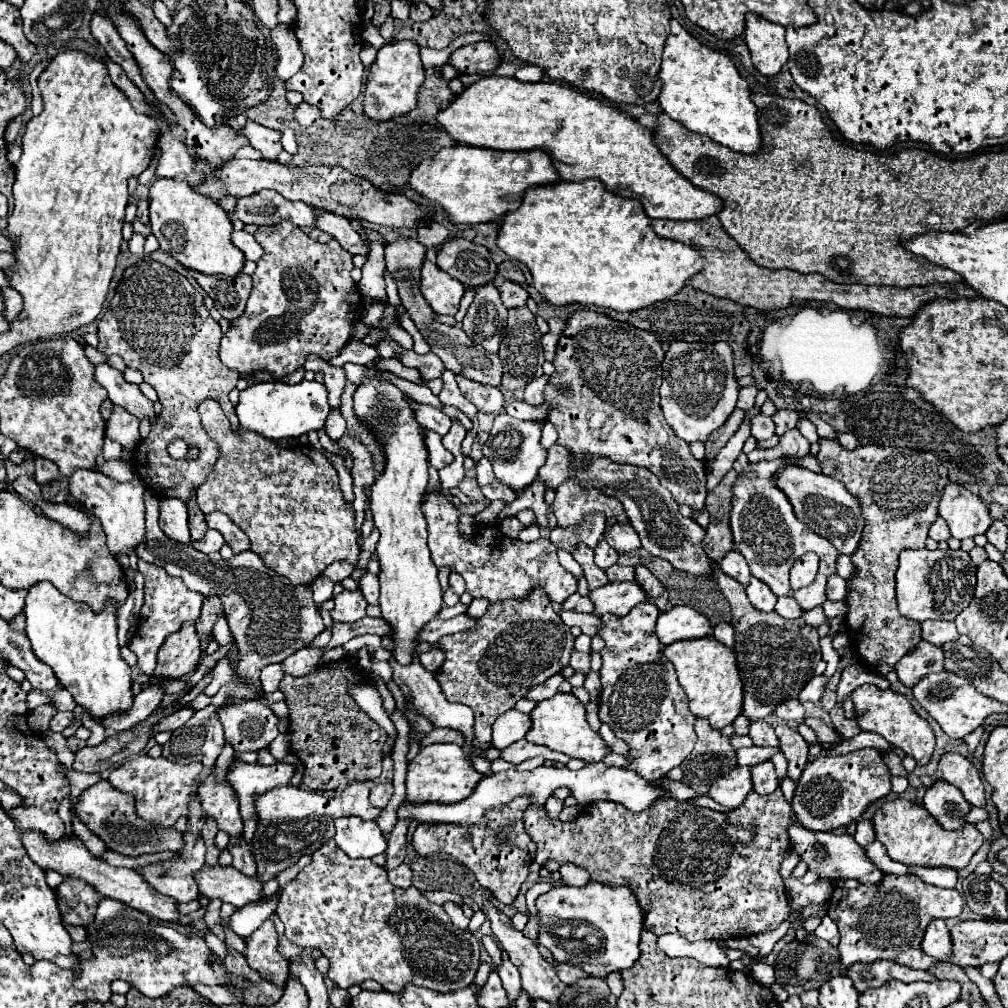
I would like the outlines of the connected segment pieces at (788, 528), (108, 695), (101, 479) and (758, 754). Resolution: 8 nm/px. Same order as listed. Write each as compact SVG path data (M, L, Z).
M786 458L776 460L760 460L756 464L748 464L746 470L736 478L734 492L732 492L732 510L730 510L730 528L734 536L736 550L746 558L752 576L762 580L770 586L776 596L784 596L790 590L788 584L788 572L792 564L806 552L816 552L820 556L820 568L814 582L806 588L800 588L794 592L794 598L802 606L802 610L812 610L814 606L820 606L826 600L826 580L836 574L836 560L840 552L822 536L806 528L802 524L786 494L774 484L776 474L790 466Z
M40 582L28 590L24 614L32 652L54 670L60 686L66 688L74 696L74 702L94 720L104 720L110 714L128 712L132 708L130 666L120 658L116 608L112 604L104 612L94 614L88 604L76 604L50 582Z
M78 470L72 476L68 476L68 488L70 494L82 500L82 504L100 518L104 532L106 532L106 544L108 550L128 554L134 550L142 538L144 538L144 500L142 494L146 490L146 484L142 484L140 478L132 482L116 482L100 472L90 472L90 470Z
M760 746L740 748L738 750L738 764L740 766L754 766L754 764L770 760L776 752L780 752L780 748L760 748Z

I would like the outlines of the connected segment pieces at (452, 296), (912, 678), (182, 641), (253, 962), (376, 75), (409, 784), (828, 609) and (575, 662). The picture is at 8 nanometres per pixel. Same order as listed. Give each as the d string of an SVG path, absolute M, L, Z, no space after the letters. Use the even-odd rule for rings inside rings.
M434 262L422 264L422 294L436 314L456 314L464 296L464 286L450 274L442 272Z
M920 640L902 660L898 660L898 664L894 666L894 672L898 674L898 680L912 688L922 676L930 674L930 672L942 672L944 666L944 652L926 642L926 640Z
M194 622L182 624L182 628L166 638L166 644L158 650L156 676L178 680L190 674L200 658L200 638Z
M264 920L248 938L244 938L244 958L252 970L278 988L284 988L290 974L290 962L278 952L278 934L272 920Z
M402 40L396 44L386 44L378 50L378 58L370 66L366 90L364 90L364 114L372 120L390 120L404 116L416 108L416 96L424 82L424 68L418 54L418 44Z
M430 744L422 746L418 756L408 764L406 776L406 800L414 804L438 802L438 804L454 804L470 796L474 784L478 784L482 776L466 764L466 756L462 756L462 748L456 744Z
M826 600L822 604L822 608L824 608L824 614L828 618L844 618L846 612L848 612L848 604L846 602L830 602L830 600Z
M574 652L574 656L570 656L570 666L576 670L576 672L584 672L588 674L588 668L590 668L590 654L584 654L584 652Z

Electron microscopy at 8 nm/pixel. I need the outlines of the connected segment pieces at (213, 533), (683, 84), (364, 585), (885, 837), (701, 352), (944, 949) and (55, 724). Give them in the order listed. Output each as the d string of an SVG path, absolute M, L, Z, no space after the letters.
M206 530L204 538L198 540L198 542L194 542L192 546L196 550L204 552L204 554L210 554L210 552L218 552L222 548L222 544L224 544L224 538L222 538L222 534L218 530Z
M676 20L670 24L672 32L666 40L660 68L664 86L658 104L670 118L682 122L688 130L710 136L714 142L734 152L754 154L762 140L756 114L758 108L752 102L748 82L740 76L734 62L726 54L700 44Z
M364 574L362 580L358 582L364 598L370 602L370 604L378 604L378 576L376 574Z
M896 798L894 802L886 802L872 818L876 840L882 842L888 850L888 856L894 862L902 862L906 866L942 866L952 870L962 870L968 866L972 854L982 846L982 834L974 828L974 824L966 824L958 832L944 830L934 816L926 812L924 806Z
M670 342L662 360L660 406L666 422L684 442L706 442L732 414L738 400L738 382L734 376L734 356L726 342Z
M932 920L926 928L924 940L922 940L922 950L942 962L950 962L952 956L952 940L950 940L950 930L946 928L944 920Z
M56 712L52 716L52 720L50 720L50 732L62 732L72 722L74 722L74 714L72 712Z

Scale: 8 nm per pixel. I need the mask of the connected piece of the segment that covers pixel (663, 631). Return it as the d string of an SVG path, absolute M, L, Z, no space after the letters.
M674 606L662 612L656 620L656 636L664 646L676 640L690 640L708 634L712 634L708 618L688 606Z

